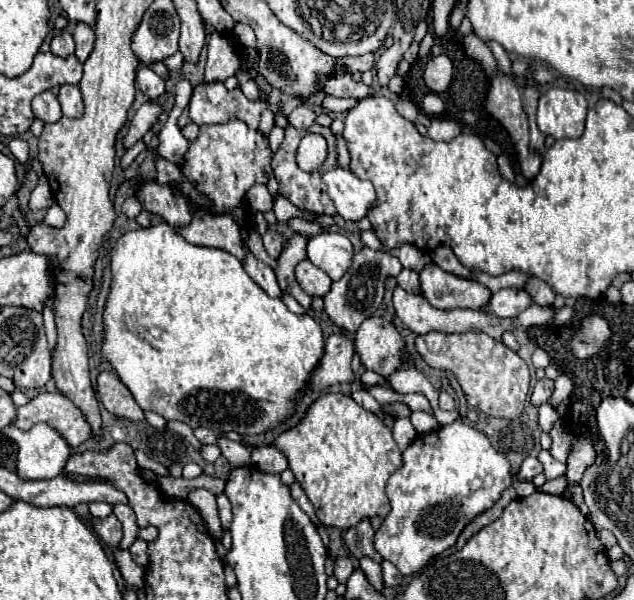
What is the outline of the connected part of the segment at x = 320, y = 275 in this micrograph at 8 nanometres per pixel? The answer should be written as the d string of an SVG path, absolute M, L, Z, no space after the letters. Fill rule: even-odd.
M309 260L297 264L295 274L297 274L297 282L309 296L325 296L331 290L333 280L323 270L313 266Z

